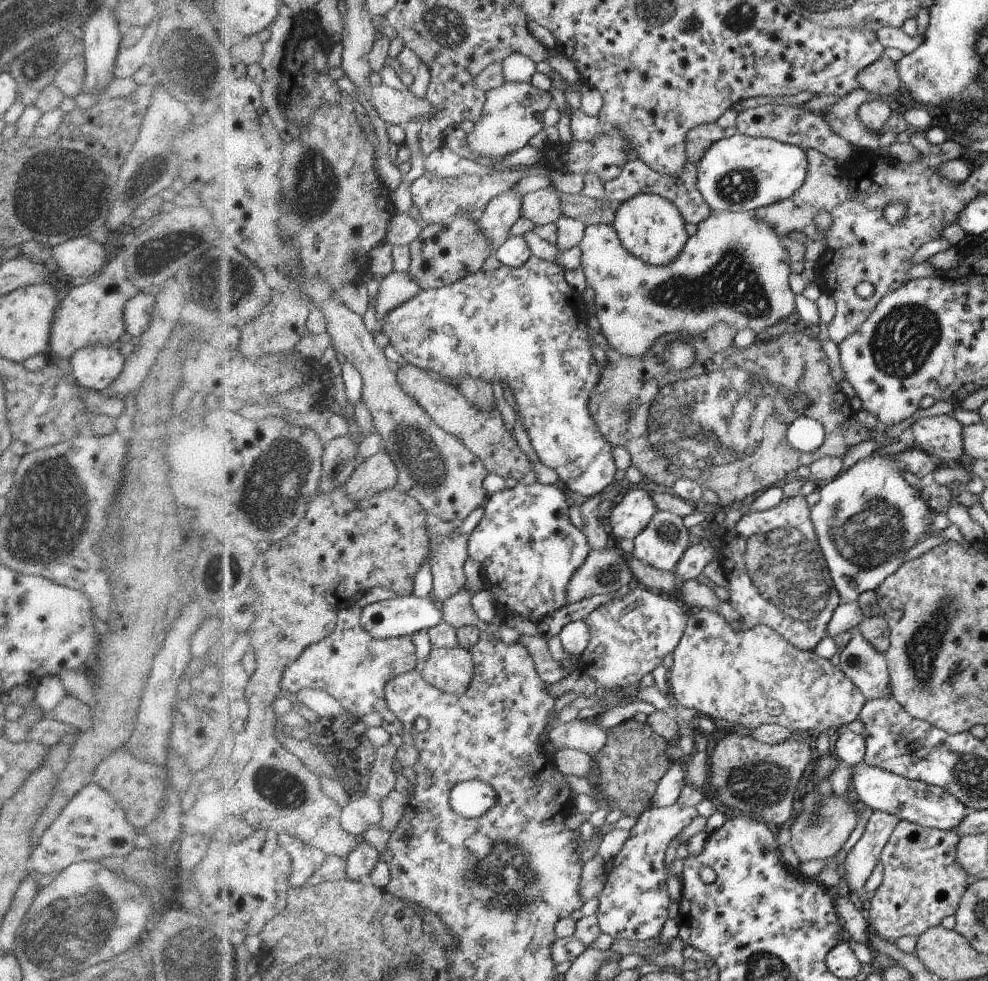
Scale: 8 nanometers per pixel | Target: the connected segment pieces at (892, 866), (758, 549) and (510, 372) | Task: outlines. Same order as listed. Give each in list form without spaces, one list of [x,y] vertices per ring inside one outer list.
[[[907,820],[896,824],[879,856],[884,866],[882,884],[864,910],[877,935],[890,943],[907,936],[919,937],[958,912],[968,884],[968,873],[958,861],[960,840],[954,829],[924,828]]]
[[[798,494],[797,496],[784,498],[776,507],[764,511],[754,511],[749,514],[745,514],[740,517],[740,520],[734,525],[734,528],[726,531],[722,537],[719,537],[719,561],[725,569],[725,578],[730,583],[728,601],[730,606],[740,614],[742,618],[742,631],[752,629],[754,626],[764,624],[772,627],[778,634],[781,634],[792,646],[799,648],[803,651],[814,651],[816,644],[828,634],[828,623],[830,622],[834,610],[838,608],[838,605],[842,602],[839,591],[836,590],[834,579],[831,577],[827,562],[824,556],[822,556],[823,549],[818,546],[818,540],[814,536],[814,530],[812,530],[812,520],[808,518],[810,510],[808,510],[808,504],[806,504],[806,497]]]
[[[531,255],[520,267],[502,265],[496,270],[484,271],[482,269],[459,280],[456,284],[422,291],[416,298],[408,300],[406,304],[402,304],[402,306],[396,308],[396,310],[392,310],[392,312],[388,314],[386,318],[382,318],[380,322],[382,331],[390,338],[391,344],[406,362],[429,370],[431,373],[435,373],[456,384],[461,380],[466,380],[466,378],[482,378],[483,382],[490,384],[492,384],[492,382],[498,382],[502,388],[506,385],[514,396],[514,401],[518,407],[518,416],[521,418],[540,462],[548,466],[548,468],[555,470],[556,474],[558,474],[559,482],[562,482],[570,488],[570,490],[586,496],[586,498],[592,498],[596,495],[602,495],[602,490],[604,490],[608,484],[614,482],[616,466],[614,466],[614,458],[612,458],[612,446],[610,446],[608,440],[602,436],[602,432],[599,430],[599,426],[595,422],[589,406],[599,383],[598,364],[596,364],[596,360],[592,358],[592,352],[590,352],[590,348],[588,348],[586,324],[580,320],[580,318],[586,316],[589,316],[589,314],[585,300],[582,296],[576,294],[576,290],[572,290],[572,288],[566,284],[562,268],[560,268],[558,264],[554,264],[554,261]]]

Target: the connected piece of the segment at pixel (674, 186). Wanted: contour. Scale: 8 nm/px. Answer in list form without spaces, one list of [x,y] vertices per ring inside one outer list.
[[[631,160],[624,166],[623,173],[618,178],[611,181],[604,182],[604,192],[606,192],[606,199],[615,203],[615,205],[626,200],[630,200],[632,196],[640,193],[654,193],[664,198],[671,199],[673,203],[679,208],[679,212],[687,219],[691,224],[698,224],[702,222],[709,214],[711,209],[708,204],[704,202],[702,194],[698,192],[696,186],[696,168],[697,165],[692,162],[688,162],[684,166],[680,176],[668,176],[666,174],[660,174],[656,170],[652,170],[650,166],[646,165],[642,160]]]

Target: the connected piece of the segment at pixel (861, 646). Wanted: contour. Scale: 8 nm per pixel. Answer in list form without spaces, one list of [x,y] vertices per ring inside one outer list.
[[[861,633],[854,635],[839,655],[839,667],[866,696],[866,700],[892,695],[886,654],[876,650]]]

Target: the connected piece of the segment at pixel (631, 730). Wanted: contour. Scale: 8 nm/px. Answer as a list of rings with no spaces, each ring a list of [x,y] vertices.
[[[630,719],[609,727],[606,744],[597,752],[593,781],[600,790],[600,798],[610,808],[622,810],[625,816],[640,816],[650,808],[652,797],[658,788],[658,781],[668,772],[670,758],[666,755],[669,741],[654,732],[650,725]]]

